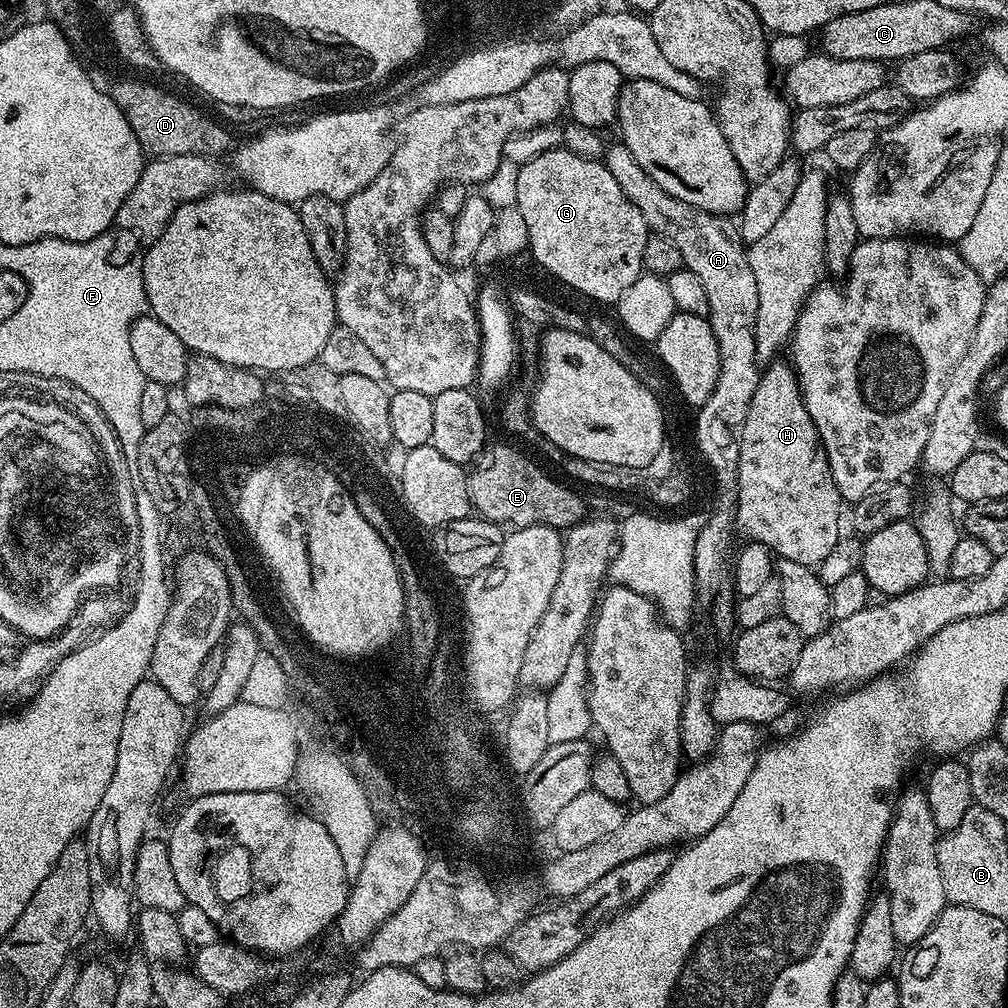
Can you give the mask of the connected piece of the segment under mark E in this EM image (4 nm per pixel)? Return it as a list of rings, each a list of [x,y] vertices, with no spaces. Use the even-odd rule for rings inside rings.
[[[508,444],[485,447],[474,467],[473,472],[467,473],[468,502],[479,519],[504,526],[513,524],[516,528],[540,524],[557,530],[567,530],[585,519],[584,500],[578,493],[547,476],[530,457]]]

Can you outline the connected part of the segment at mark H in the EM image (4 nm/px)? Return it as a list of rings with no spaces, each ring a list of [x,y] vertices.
[[[773,362],[761,371],[758,390],[750,398],[745,422],[738,432],[740,469],[736,493],[735,523],[749,532],[753,541],[772,549],[777,557],[799,564],[819,566],[842,536],[840,530],[840,492],[828,469],[820,447],[820,436],[800,396],[800,383],[787,363]]]

